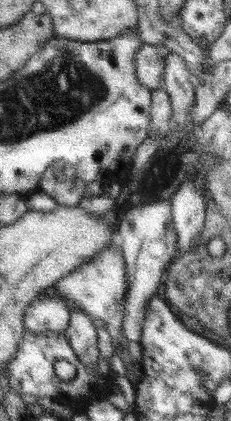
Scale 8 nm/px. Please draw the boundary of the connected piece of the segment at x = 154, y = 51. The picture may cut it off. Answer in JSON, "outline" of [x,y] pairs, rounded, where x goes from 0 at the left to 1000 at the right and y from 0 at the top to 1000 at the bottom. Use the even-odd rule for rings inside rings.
{"outline":[[[623,105],[584,121],[576,157],[584,157],[584,181],[602,200],[645,214],[697,209],[714,166],[710,145],[688,133],[693,109]]]}

